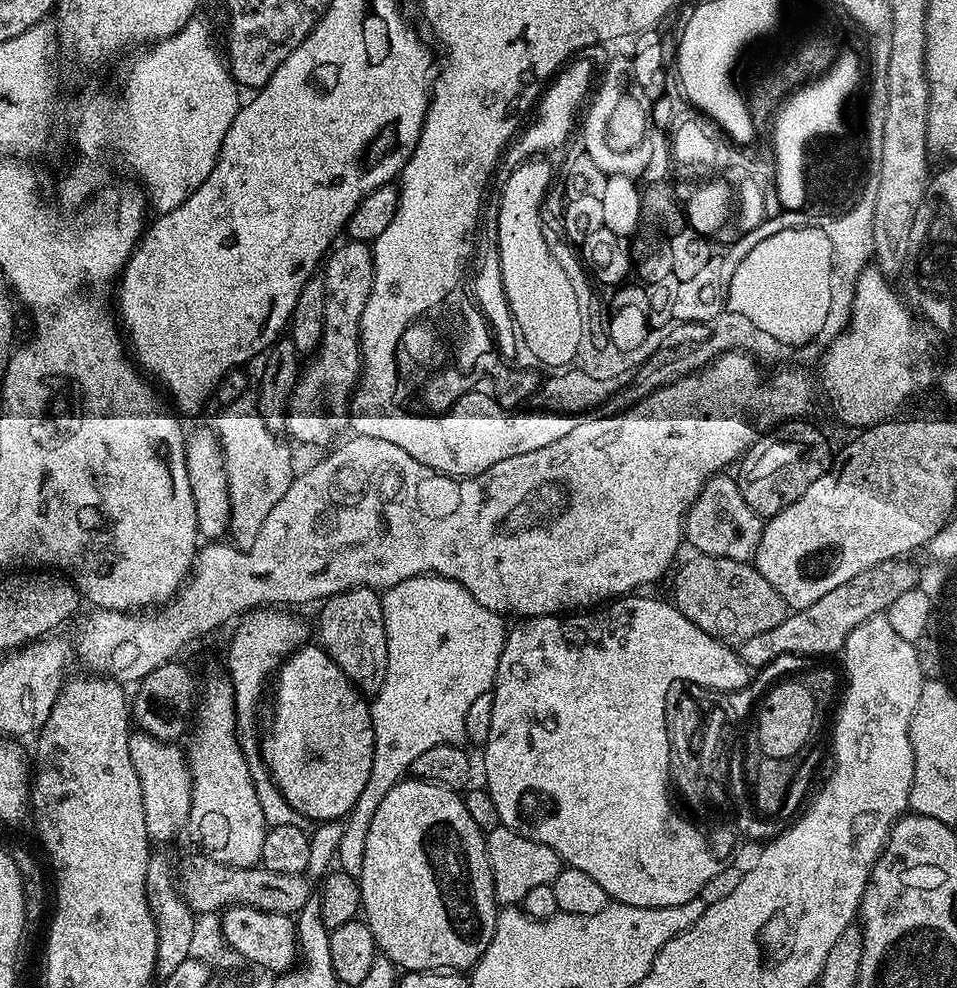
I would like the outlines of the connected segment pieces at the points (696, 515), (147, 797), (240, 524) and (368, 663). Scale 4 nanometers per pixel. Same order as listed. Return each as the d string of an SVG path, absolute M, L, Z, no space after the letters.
M728 474L711 476L704 483L704 489L688 508L686 521L686 540L692 543L701 556L721 556L745 562L751 561L758 550L760 535L765 521L742 498L742 490L738 490L735 479Z
M136 730L129 735L130 762L138 774L142 786L142 810L146 810L146 830L149 841L164 846L182 830L188 828L190 806L192 805L192 772L188 768L186 752L176 742L159 740Z
M250 388L242 397L225 405L214 423L214 431L219 438L220 448L224 454L226 466L227 486L232 489L232 522L230 525L230 538L240 551L247 551L254 546L258 531L266 522L267 515L274 510L275 503L283 497L290 488L290 482L296 475L292 454L287 446L276 438L277 433L269 427L262 418L259 407L259 393Z
M351 588L336 596L327 597L319 608L319 643L328 657L343 670L346 678L350 678L361 693L379 692L384 685L388 661L381 593L374 588Z

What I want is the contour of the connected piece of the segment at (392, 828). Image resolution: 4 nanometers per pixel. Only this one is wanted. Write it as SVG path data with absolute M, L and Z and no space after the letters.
M404 778L397 782L386 794L386 798L382 798L382 802L378 802L378 810L374 810L372 821L368 823L366 854L362 854L362 870L358 881L362 919L368 925L370 934L374 934L377 949L383 955L388 956L397 969L410 972L471 970L482 958L482 954L486 954L486 946L490 946L490 938L494 938L498 901L494 890L494 882L492 881L490 862L488 861L486 836L485 833L480 831L480 827L474 822L474 818L470 818L470 810L466 810L464 796L459 791L443 788L437 784L432 784L428 780L417 780L415 778Z

